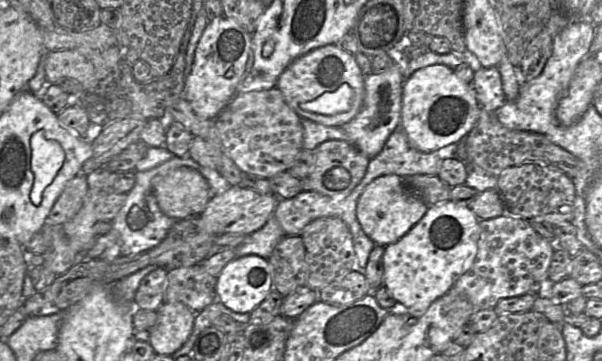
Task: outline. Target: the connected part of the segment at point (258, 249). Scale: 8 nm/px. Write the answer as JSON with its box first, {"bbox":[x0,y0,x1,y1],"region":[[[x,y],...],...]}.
{"bbox":[234,215,285,260],"region":[[[272,215],[262,228],[247,235],[244,242],[234,249],[235,258],[256,255],[267,260],[274,247],[285,236],[275,215]]]}

